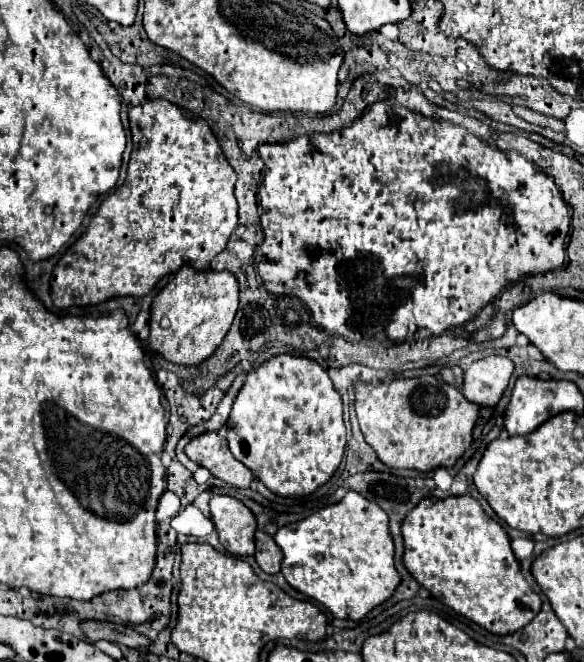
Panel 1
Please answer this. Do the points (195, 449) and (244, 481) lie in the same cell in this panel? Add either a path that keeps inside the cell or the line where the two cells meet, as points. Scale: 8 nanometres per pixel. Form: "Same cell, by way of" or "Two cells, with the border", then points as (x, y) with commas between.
Same cell, by way of (225, 457)

